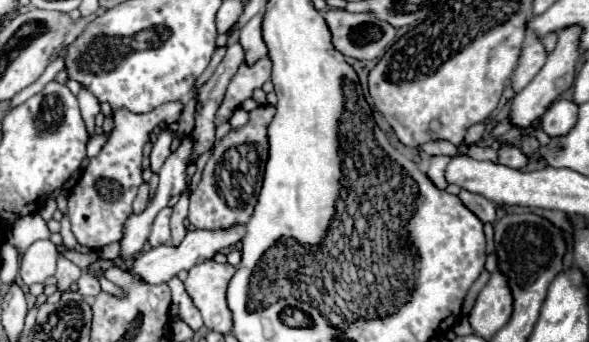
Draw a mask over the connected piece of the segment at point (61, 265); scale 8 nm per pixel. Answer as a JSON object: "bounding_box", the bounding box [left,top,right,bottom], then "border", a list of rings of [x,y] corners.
{"bounding_box":[55,254,81,290],"border":[[[61,254],[59,260],[57,260],[57,272],[55,272],[59,290],[69,290],[69,286],[71,286],[73,282],[77,282],[79,276],[81,276],[81,268],[77,268],[71,260],[67,260],[67,258]]]}

